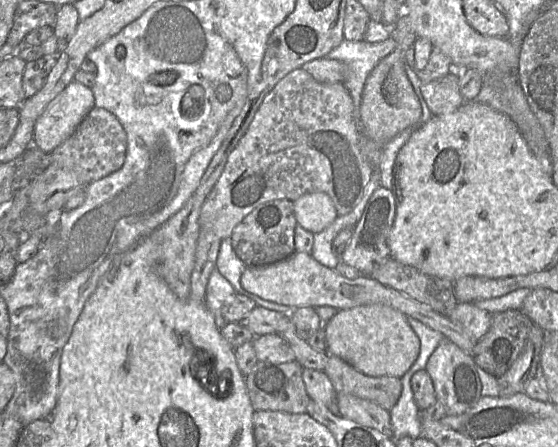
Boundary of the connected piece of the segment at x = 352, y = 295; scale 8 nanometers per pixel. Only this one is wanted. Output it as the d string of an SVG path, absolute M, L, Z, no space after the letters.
M295 252L288 258L271 265L248 266L242 274L240 282L246 291L264 300L291 308L327 306L340 311L371 304L389 306L406 316L419 320L431 329L441 332L445 338L468 354L471 354L477 343L472 340L464 328L454 324L448 317L437 313L430 306L384 286L368 276L360 276L356 279L345 278L335 270L322 265L307 253Z

